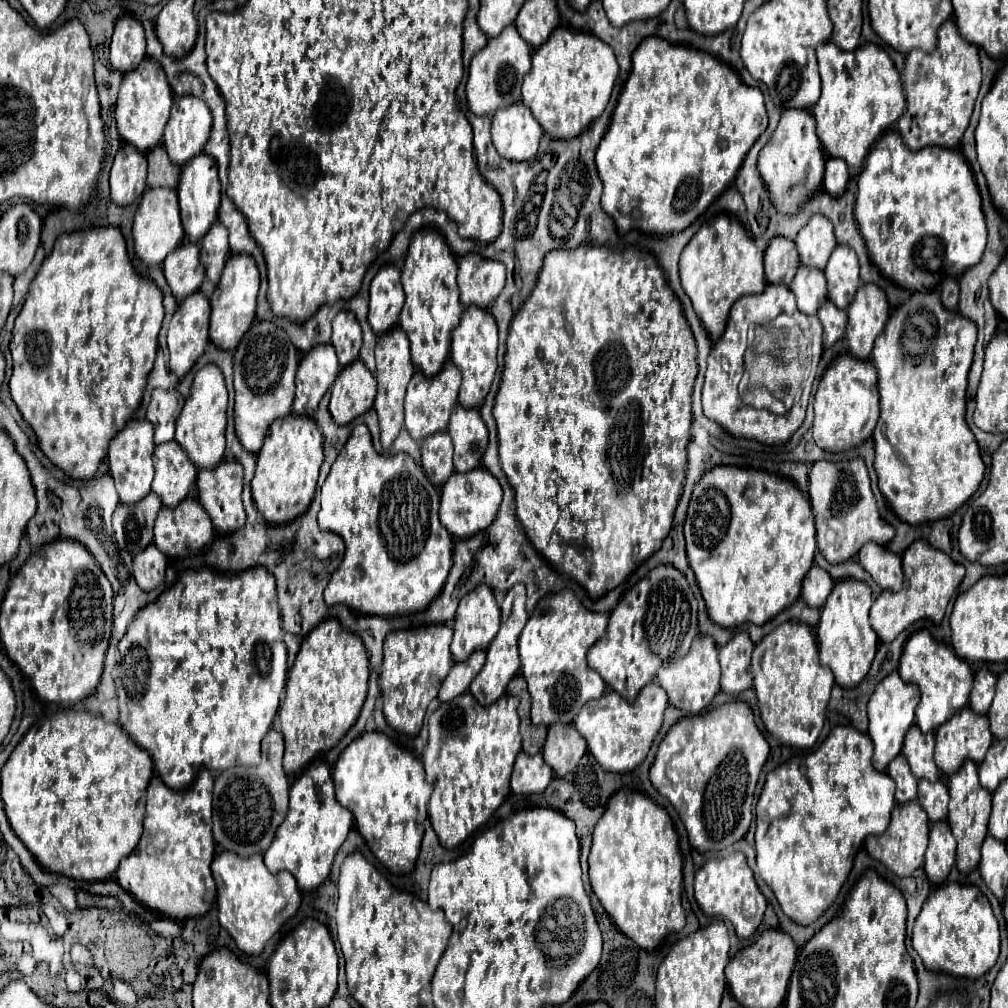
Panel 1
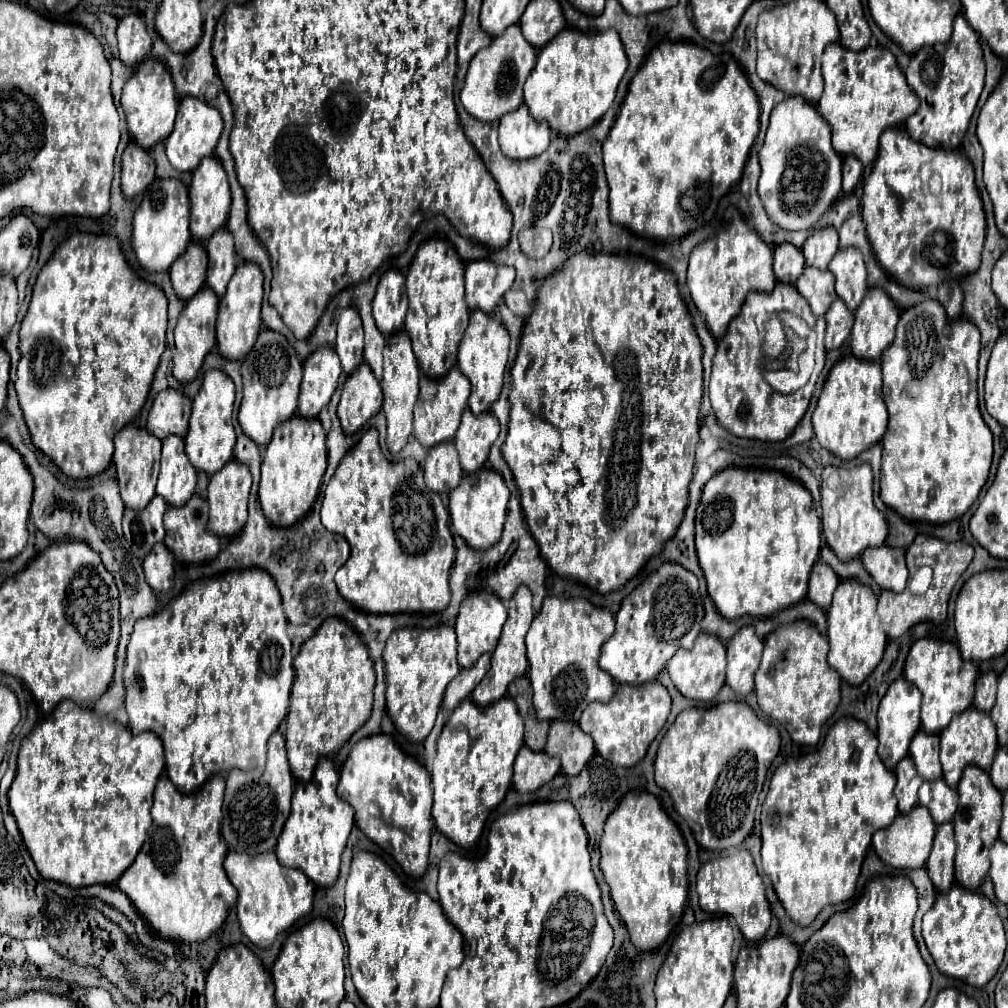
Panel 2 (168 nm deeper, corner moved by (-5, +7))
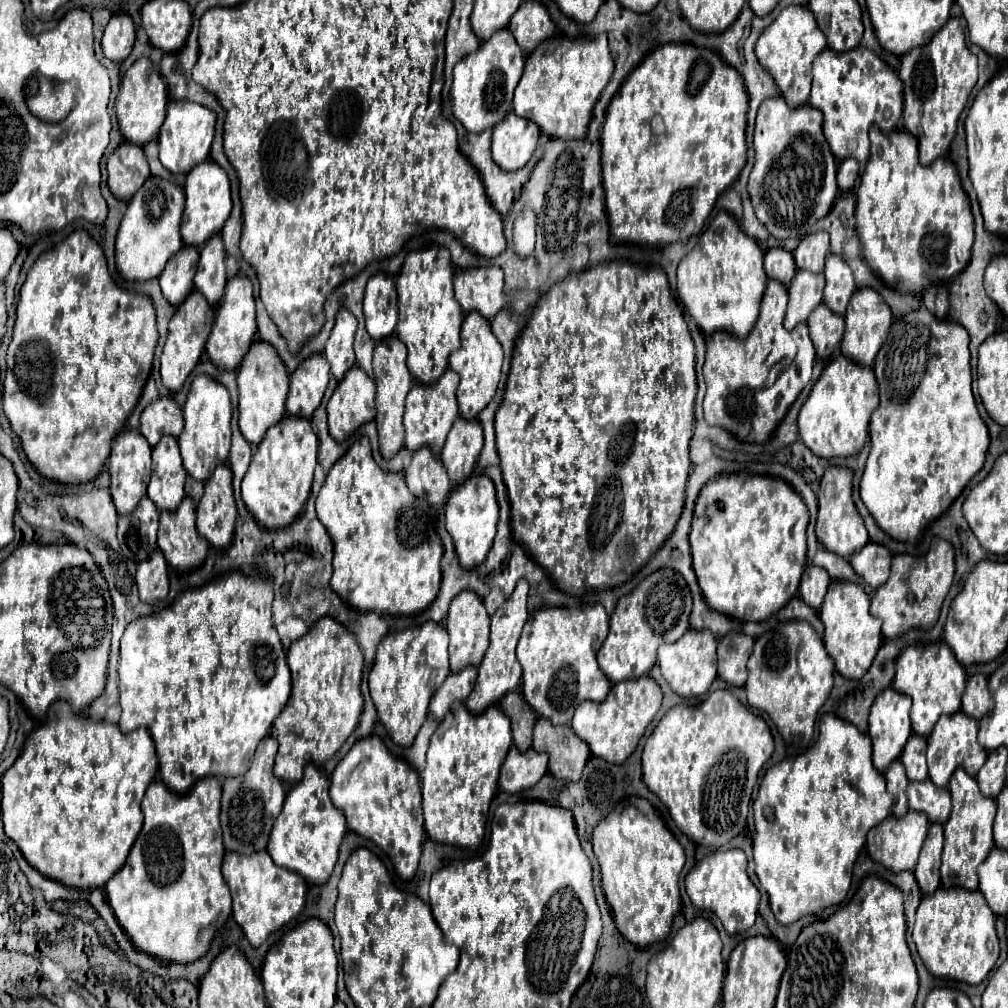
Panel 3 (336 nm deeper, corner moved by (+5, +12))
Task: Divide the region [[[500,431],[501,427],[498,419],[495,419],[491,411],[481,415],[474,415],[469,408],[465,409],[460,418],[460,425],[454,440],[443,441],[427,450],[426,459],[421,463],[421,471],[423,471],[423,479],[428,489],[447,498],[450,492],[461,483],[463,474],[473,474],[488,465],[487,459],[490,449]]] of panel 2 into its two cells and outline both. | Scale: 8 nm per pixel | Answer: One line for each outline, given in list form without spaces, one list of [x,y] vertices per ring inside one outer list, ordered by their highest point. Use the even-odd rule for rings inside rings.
[[[469,408],[464,410],[454,437],[463,474],[473,474],[488,465],[487,459],[501,427],[491,411],[474,415]]]
[[[443,441],[436,444],[435,447],[427,450],[426,459],[421,463],[421,471],[423,471],[423,479],[430,491],[435,494],[447,498],[455,487],[461,483],[463,470],[460,466],[458,452],[453,441]]]

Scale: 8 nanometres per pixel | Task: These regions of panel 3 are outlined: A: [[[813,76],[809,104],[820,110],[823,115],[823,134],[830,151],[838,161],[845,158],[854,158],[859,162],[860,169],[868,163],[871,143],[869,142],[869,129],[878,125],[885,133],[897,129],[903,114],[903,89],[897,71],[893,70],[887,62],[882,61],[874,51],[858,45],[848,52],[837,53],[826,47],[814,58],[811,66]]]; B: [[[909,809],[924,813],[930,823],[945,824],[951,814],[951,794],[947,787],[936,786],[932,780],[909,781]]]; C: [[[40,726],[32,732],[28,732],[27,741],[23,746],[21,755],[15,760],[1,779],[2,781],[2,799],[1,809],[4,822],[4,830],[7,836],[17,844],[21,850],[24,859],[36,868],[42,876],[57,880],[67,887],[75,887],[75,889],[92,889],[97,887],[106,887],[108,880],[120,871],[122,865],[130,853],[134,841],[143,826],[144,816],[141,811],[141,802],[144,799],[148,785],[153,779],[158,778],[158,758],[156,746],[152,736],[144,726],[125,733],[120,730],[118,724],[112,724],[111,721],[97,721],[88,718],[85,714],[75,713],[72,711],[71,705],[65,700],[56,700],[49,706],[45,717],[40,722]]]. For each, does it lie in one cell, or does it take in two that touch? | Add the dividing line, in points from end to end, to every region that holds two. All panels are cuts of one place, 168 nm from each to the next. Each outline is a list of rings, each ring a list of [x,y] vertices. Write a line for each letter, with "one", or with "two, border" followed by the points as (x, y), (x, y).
A: one
B: one
C: one

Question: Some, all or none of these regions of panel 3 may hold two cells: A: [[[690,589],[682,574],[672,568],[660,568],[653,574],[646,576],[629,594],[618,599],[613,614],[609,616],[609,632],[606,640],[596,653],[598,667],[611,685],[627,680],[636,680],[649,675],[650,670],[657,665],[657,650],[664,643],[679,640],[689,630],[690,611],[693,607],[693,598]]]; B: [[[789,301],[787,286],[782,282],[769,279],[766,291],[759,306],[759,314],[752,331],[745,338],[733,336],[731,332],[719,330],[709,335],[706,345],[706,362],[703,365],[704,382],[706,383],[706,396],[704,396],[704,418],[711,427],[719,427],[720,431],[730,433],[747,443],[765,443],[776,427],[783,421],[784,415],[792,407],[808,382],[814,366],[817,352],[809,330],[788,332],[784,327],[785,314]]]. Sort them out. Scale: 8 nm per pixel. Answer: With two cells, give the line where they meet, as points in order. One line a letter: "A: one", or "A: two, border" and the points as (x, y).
A: one
B: one

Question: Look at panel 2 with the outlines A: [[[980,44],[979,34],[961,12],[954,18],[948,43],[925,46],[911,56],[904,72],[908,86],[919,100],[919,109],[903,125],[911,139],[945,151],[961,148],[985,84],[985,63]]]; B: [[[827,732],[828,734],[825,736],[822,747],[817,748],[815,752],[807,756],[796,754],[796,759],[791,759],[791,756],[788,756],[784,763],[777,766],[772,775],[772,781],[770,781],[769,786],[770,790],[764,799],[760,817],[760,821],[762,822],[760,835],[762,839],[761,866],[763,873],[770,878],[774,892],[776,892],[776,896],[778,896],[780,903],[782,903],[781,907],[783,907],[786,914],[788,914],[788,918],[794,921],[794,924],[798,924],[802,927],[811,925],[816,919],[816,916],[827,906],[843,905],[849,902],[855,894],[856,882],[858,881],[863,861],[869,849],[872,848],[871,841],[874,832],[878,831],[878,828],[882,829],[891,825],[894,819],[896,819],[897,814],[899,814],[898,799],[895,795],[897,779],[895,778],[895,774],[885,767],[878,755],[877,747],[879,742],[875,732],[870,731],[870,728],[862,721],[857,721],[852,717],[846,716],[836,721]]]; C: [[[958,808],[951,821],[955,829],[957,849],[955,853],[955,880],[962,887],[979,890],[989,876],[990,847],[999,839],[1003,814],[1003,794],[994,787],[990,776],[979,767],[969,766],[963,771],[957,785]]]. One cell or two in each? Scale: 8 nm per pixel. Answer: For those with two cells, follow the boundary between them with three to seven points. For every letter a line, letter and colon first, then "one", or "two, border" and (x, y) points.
A: one
B: one
C: one

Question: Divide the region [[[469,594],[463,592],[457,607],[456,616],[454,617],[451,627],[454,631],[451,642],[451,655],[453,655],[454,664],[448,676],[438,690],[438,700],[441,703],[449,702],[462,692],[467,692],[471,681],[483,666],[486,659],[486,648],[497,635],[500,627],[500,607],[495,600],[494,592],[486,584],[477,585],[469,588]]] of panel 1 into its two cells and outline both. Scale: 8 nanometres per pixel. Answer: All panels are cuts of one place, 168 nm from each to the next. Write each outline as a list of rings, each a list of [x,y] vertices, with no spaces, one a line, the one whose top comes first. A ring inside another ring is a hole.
[[[486,584],[469,588],[469,594],[463,592],[457,607],[451,627],[454,631],[451,642],[451,655],[454,662],[462,662],[469,657],[474,650],[486,650],[493,637],[497,635],[500,627],[500,607],[495,600],[494,592]]]
[[[474,650],[472,654],[462,662],[454,662],[448,676],[438,690],[438,700],[441,703],[449,702],[462,692],[467,692],[471,681],[483,666],[486,659],[486,650]]]

